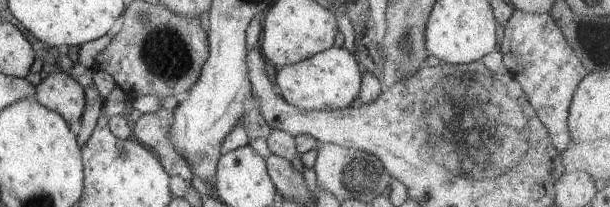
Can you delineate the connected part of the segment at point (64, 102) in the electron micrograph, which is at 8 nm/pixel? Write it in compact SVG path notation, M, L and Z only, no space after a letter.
M59 70L43 73L41 83L35 87L34 99L60 114L69 125L80 121L84 113L84 88L71 75Z

